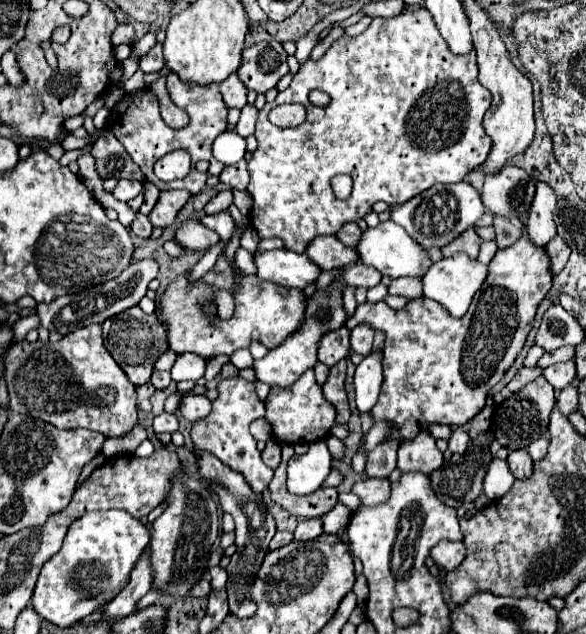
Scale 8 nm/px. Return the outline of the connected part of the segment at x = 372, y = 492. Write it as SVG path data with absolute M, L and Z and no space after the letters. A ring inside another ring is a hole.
M364 479L352 487L352 493L362 499L362 505L384 503L390 495L390 483L388 479Z

